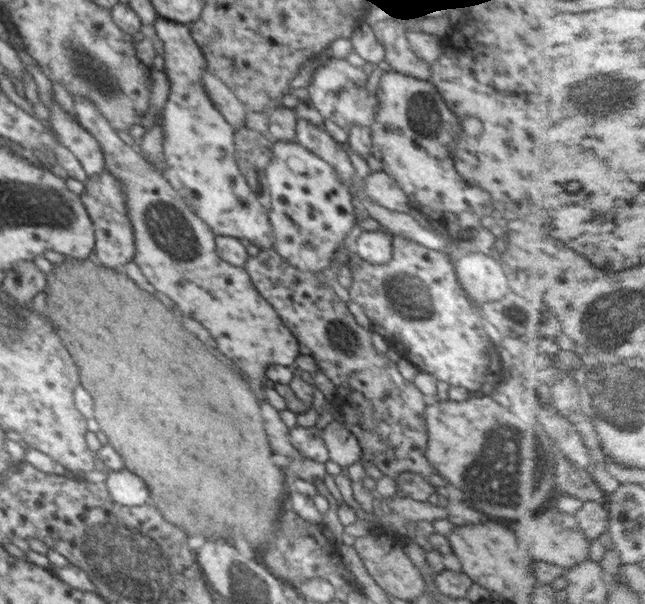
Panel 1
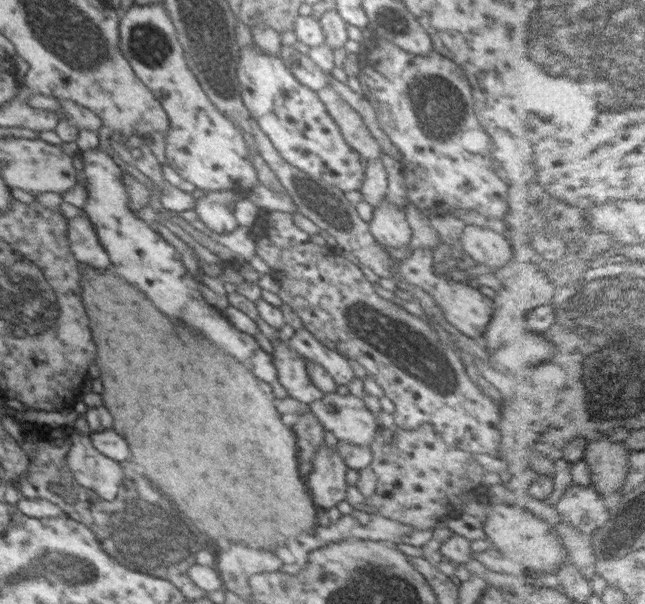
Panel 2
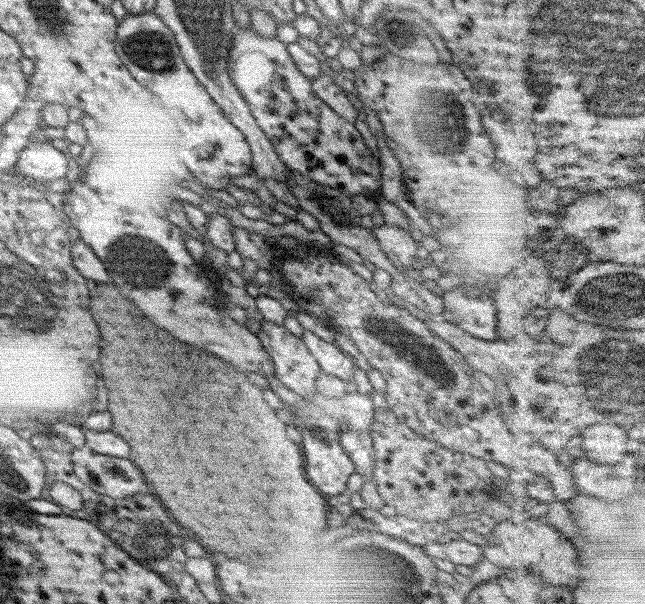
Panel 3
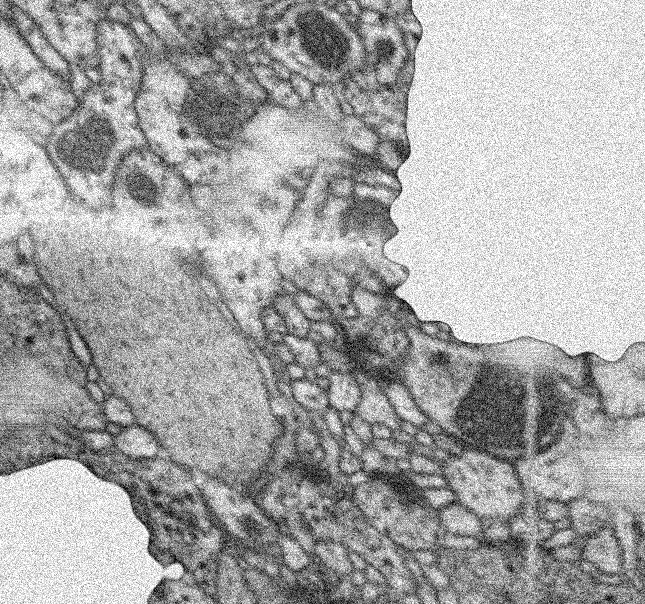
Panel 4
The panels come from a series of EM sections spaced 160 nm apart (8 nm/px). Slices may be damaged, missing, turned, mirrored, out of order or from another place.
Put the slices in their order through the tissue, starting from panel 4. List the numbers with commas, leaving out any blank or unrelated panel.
4, 1, 2, 3

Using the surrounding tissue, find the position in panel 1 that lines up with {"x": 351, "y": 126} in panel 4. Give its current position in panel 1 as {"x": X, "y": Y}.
{"x": 381, "y": 182}

